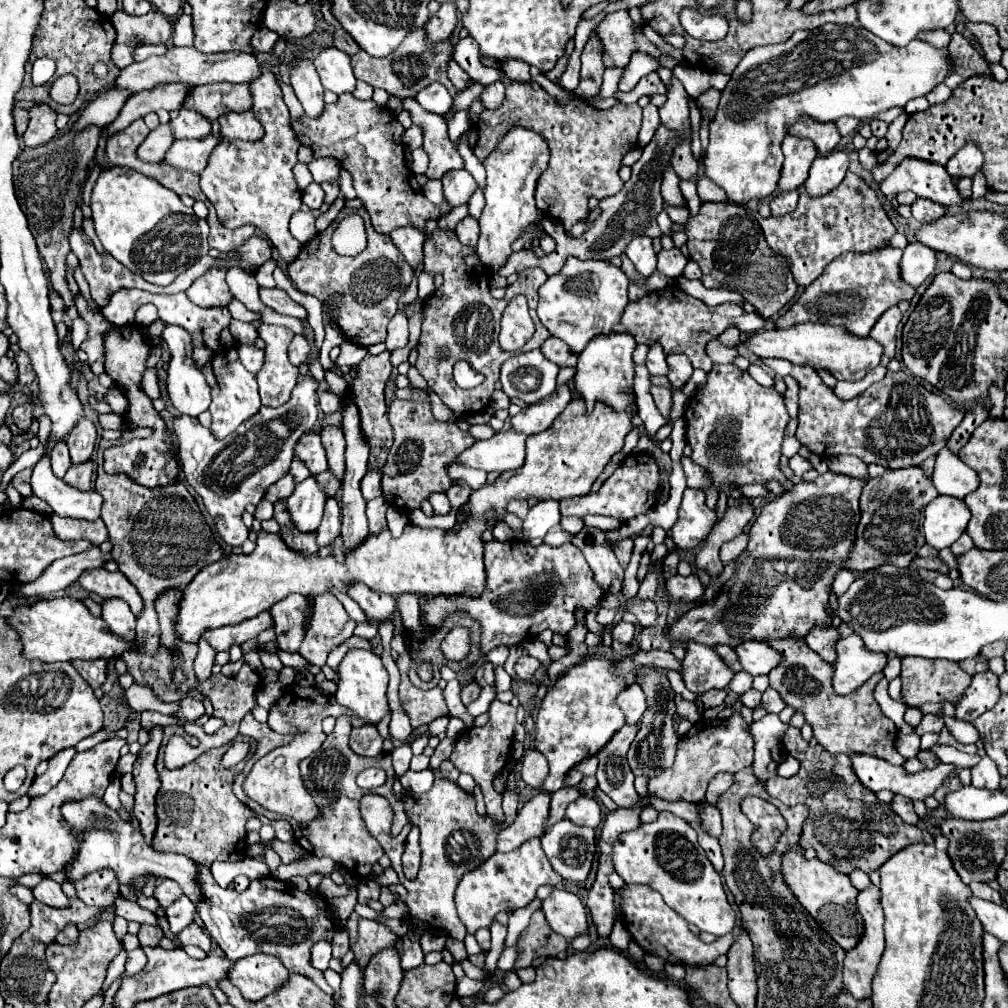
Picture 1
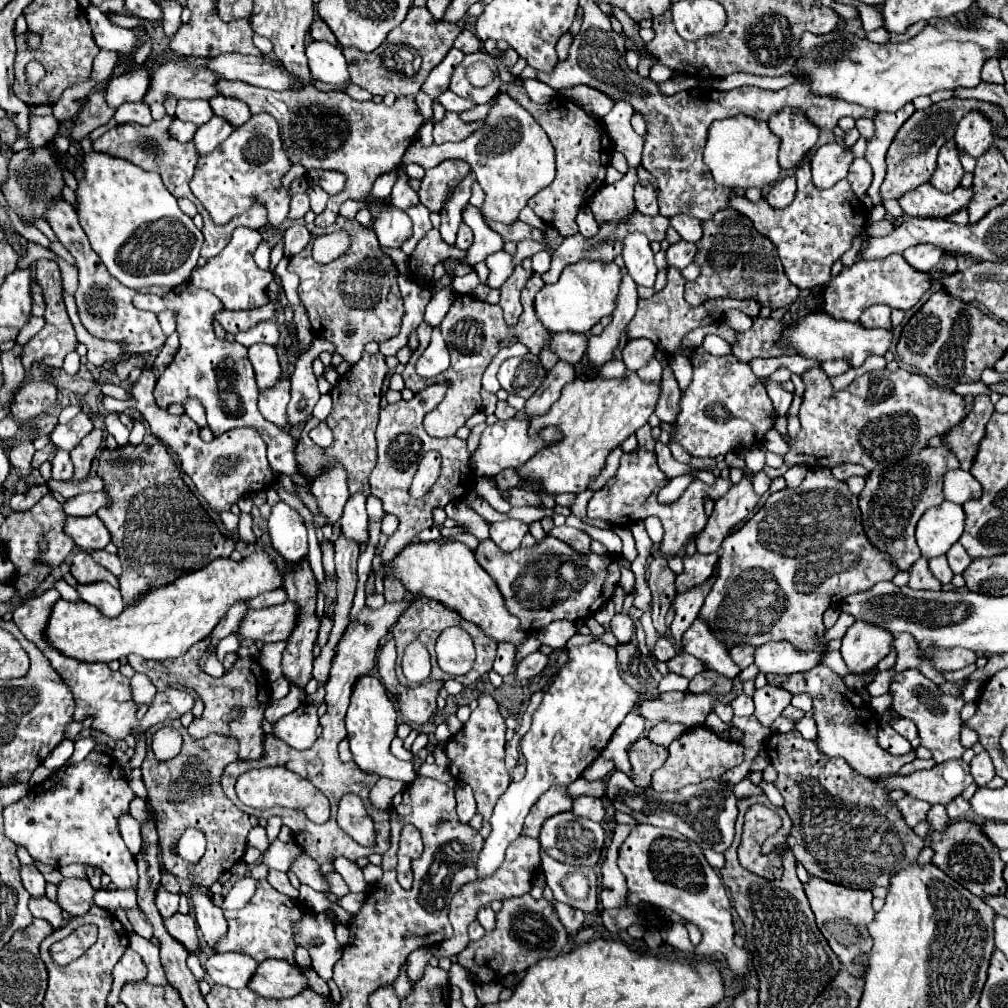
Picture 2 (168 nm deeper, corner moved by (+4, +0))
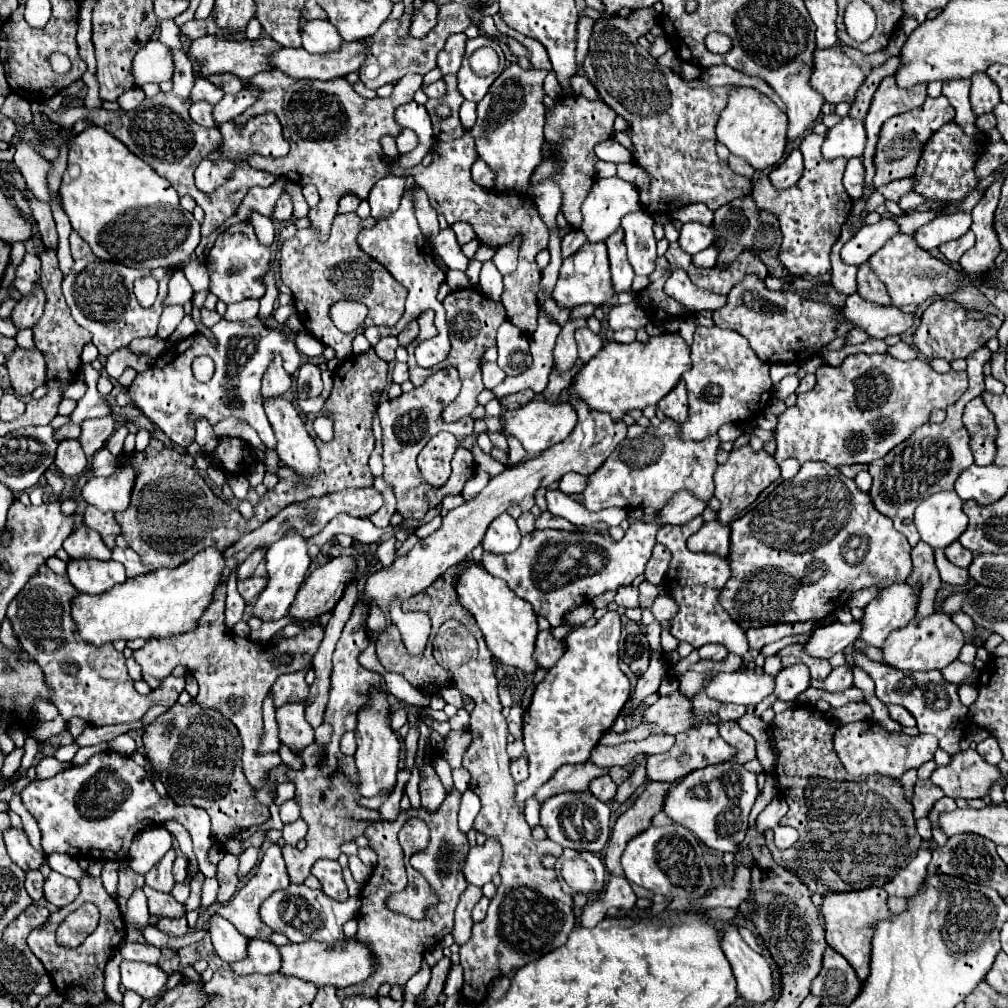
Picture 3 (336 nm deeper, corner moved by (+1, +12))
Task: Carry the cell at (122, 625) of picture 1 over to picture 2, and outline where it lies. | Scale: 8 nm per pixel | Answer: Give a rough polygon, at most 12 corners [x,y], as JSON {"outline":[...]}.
{"outline":[[109,582],[77,584],[79,598],[105,616],[121,614],[119,588]]}

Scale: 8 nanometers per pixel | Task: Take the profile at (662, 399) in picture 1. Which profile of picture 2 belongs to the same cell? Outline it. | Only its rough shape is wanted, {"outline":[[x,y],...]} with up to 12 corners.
{"outline":[[651,358],[637,370],[641,380],[659,382],[661,362]]}

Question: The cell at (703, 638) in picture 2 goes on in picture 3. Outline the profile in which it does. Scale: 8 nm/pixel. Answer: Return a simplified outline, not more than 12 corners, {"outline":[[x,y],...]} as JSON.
{"outline":[[702,515],[666,524],[666,588],[680,606],[670,632],[694,648],[748,652],[744,630],[718,604],[728,558],[694,554]]}

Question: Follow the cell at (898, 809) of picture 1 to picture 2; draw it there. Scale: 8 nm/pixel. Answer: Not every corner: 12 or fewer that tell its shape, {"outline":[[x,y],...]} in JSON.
{"outline":[[905,796],[897,802],[905,822],[915,828],[929,804]]}

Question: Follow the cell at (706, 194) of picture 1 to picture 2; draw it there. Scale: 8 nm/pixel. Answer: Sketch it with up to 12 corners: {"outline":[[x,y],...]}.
{"outline":[[797,166],[785,208],[737,194],[801,290],[829,280],[865,228],[847,180],[829,190]]}

